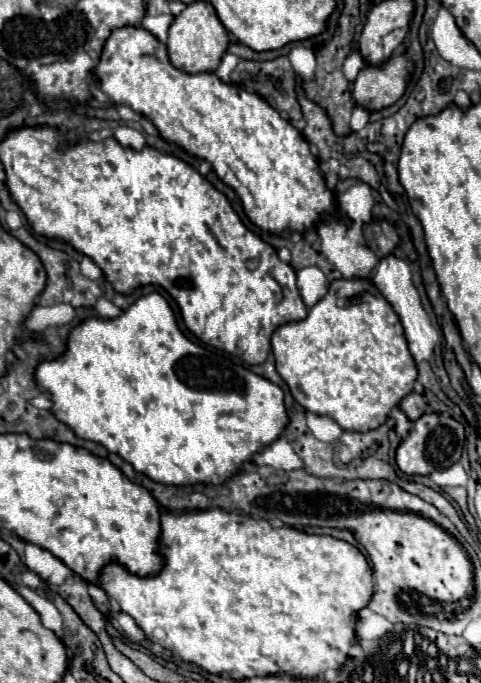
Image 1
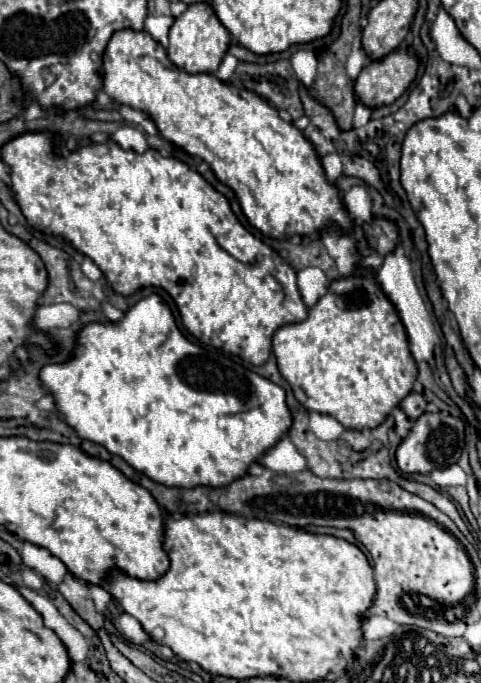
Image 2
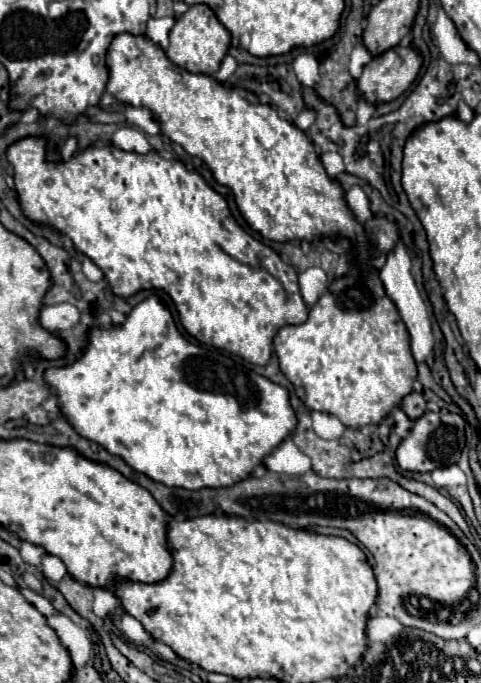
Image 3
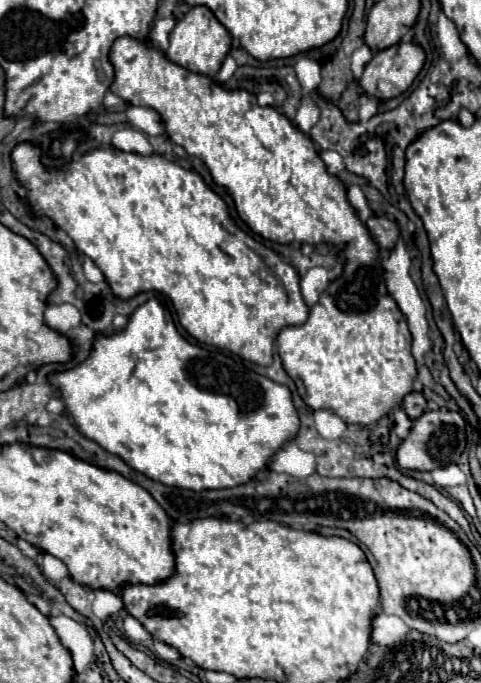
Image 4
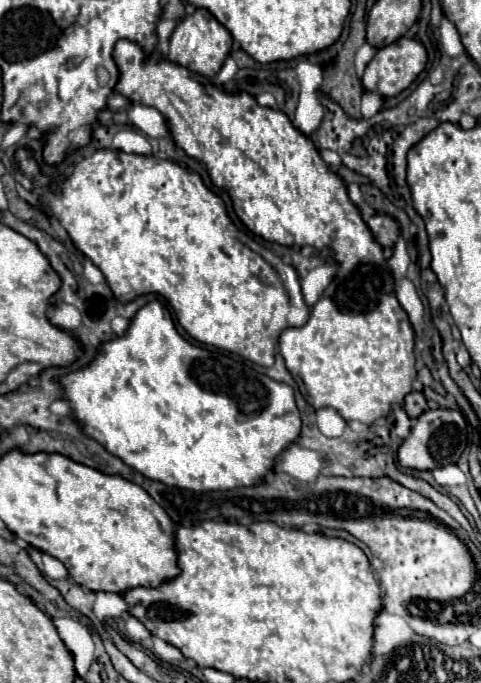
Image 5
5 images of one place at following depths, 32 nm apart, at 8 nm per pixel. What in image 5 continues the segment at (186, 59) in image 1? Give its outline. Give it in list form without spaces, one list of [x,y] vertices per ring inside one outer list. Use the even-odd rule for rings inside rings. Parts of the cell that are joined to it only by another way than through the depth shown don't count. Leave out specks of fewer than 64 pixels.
[[[198,8],[192,16],[180,20],[176,30],[172,32],[168,60],[174,64],[180,64],[180,66],[184,66],[184,68],[188,68],[200,76],[214,78],[216,72],[222,68],[224,60],[228,58],[230,48],[232,48],[230,32],[208,10]]]

